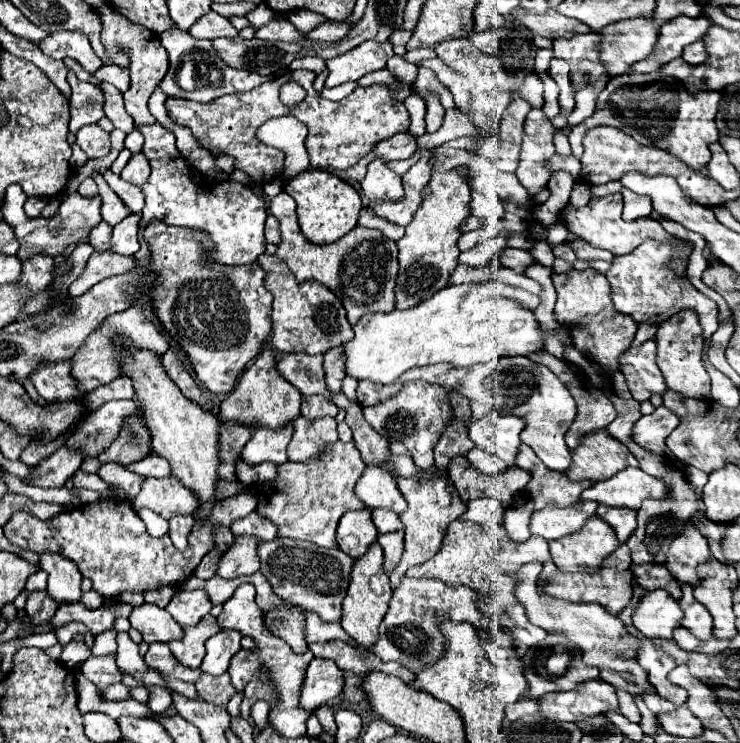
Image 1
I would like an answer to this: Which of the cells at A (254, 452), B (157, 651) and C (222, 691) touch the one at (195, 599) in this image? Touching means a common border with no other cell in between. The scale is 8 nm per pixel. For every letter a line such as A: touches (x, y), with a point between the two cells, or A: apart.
A: apart
B: apart
C: apart

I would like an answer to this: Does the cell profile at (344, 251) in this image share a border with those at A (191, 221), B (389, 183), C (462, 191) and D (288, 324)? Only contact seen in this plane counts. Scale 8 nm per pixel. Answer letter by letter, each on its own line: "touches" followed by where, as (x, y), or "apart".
A: touches (268, 207)
B: apart
C: touches (397, 274)
D: touches (318, 282)

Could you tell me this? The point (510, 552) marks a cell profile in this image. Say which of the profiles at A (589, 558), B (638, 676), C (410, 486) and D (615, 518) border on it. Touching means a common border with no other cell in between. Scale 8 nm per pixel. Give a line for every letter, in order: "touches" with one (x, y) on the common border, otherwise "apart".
A: touches (548, 550)
B: touches (515, 585)
C: touches (438, 549)
D: apart

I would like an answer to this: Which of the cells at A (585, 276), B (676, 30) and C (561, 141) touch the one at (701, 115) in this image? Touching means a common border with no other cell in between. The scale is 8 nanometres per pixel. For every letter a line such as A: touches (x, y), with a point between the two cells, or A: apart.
A: apart
B: touches (644, 73)
C: touches (569, 144)

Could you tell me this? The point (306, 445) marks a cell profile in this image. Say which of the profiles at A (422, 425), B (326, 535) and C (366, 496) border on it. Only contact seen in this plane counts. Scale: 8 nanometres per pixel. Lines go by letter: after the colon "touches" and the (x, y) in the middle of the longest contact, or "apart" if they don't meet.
A: apart
B: touches (312, 457)
C: apart

